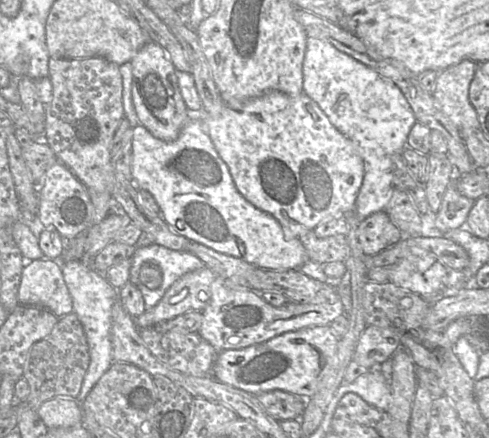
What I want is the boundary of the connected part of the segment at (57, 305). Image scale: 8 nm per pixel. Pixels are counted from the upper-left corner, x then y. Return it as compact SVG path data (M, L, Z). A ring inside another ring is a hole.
M49 258L32 260L24 266L18 299L20 304L45 308L58 318L73 312L62 267Z

